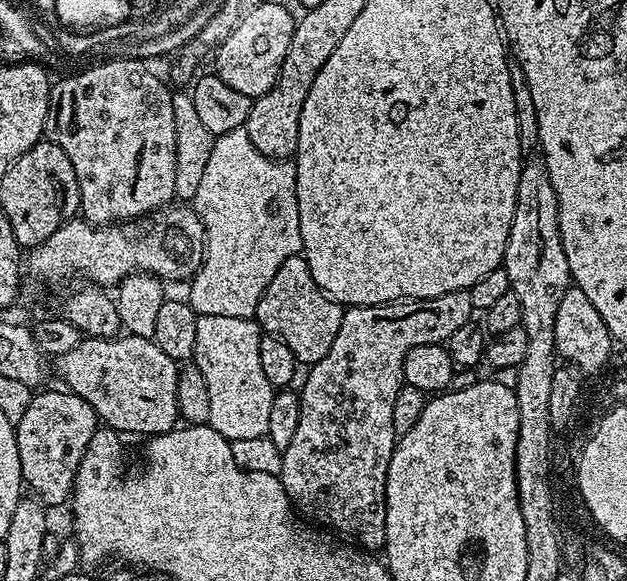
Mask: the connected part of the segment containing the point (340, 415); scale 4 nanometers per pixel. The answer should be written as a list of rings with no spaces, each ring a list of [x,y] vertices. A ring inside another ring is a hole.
[[[453,291],[452,293],[444,293],[440,297],[432,297],[431,299],[408,299],[396,303],[382,303],[379,307],[346,307],[343,310],[342,320],[340,321],[340,333],[336,333],[336,341],[332,341],[332,349],[328,349],[328,353],[324,353],[324,357],[320,357],[320,361],[313,363],[309,370],[307,370],[310,372],[307,373],[302,387],[300,386],[298,397],[300,401],[300,425],[296,425],[296,433],[292,437],[292,442],[282,448],[282,473],[280,478],[284,489],[288,493],[291,504],[301,514],[303,511],[308,518],[315,519],[315,521],[310,520],[315,524],[323,523],[324,526],[331,527],[331,529],[326,529],[333,532],[335,536],[357,545],[367,553],[378,553],[385,548],[386,474],[388,473],[388,465],[392,461],[392,453],[394,452],[396,442],[396,436],[392,429],[392,405],[396,402],[396,393],[400,393],[400,389],[404,385],[402,377],[404,357],[408,353],[408,349],[416,349],[416,345],[445,344],[446,339],[452,337],[452,333],[456,333],[456,329],[460,329],[460,325],[471,322],[474,314],[475,309],[470,300],[469,291]]]

